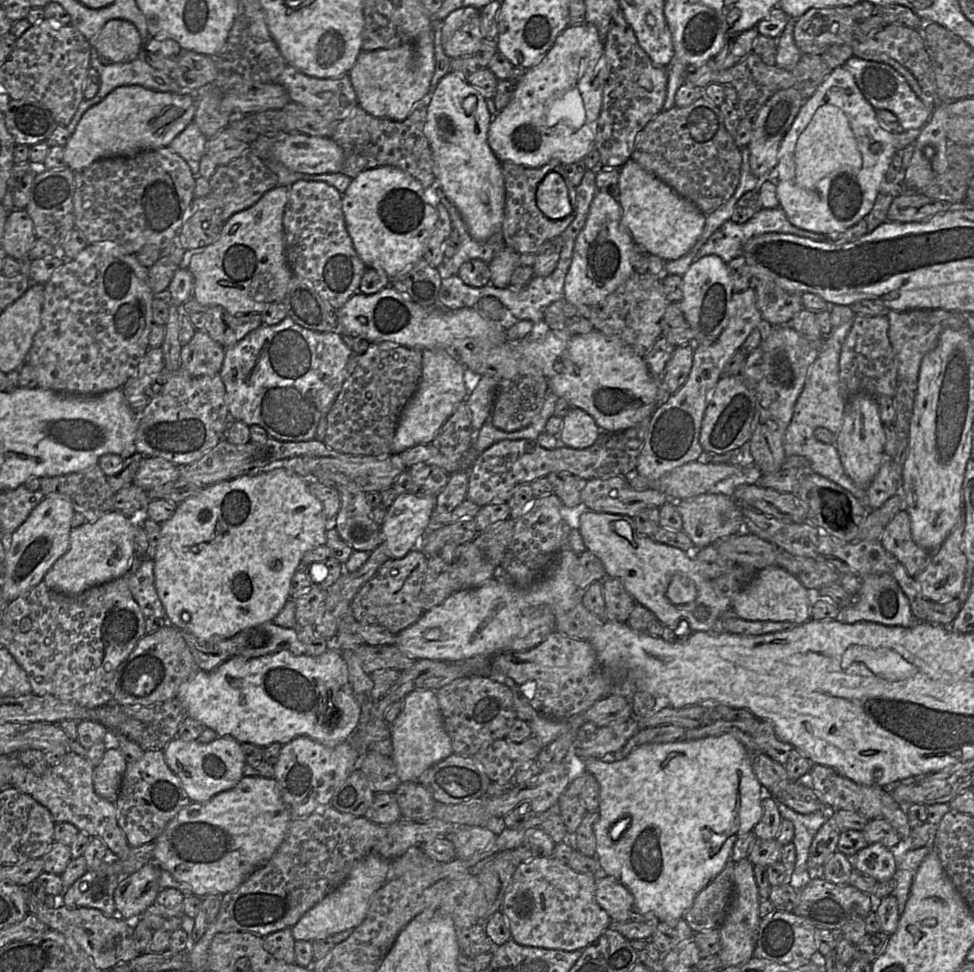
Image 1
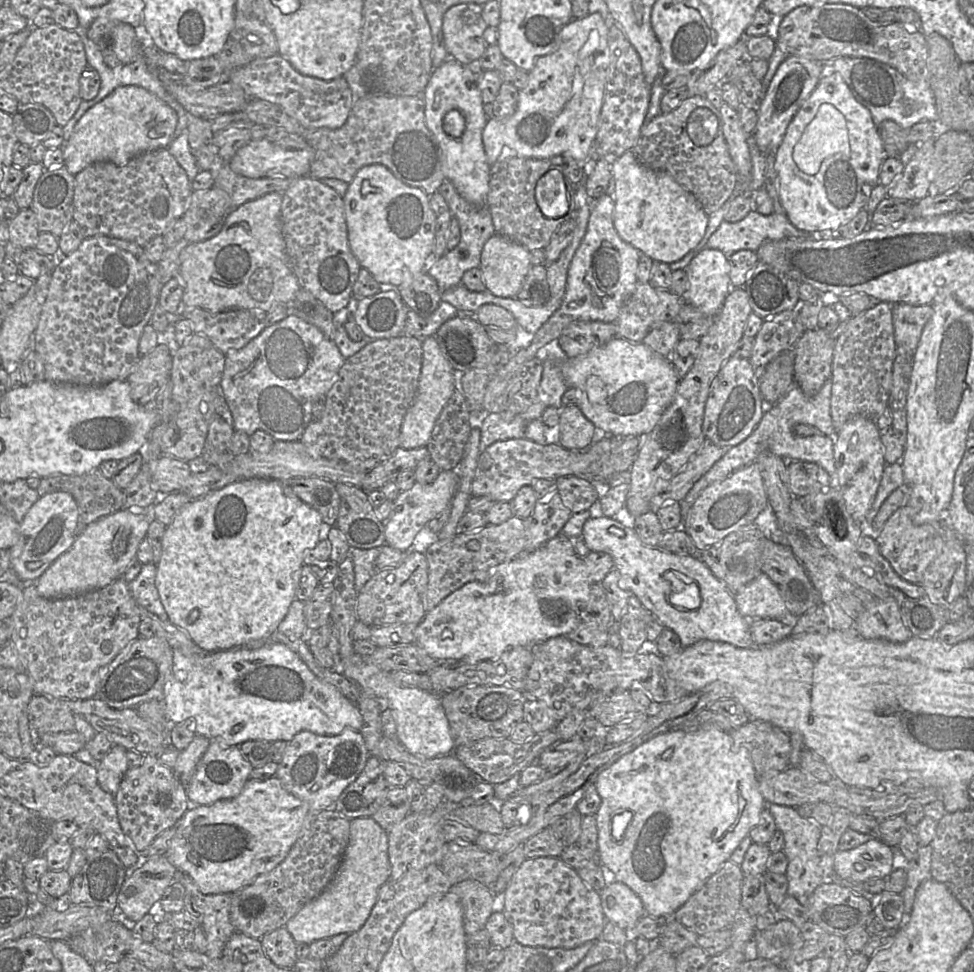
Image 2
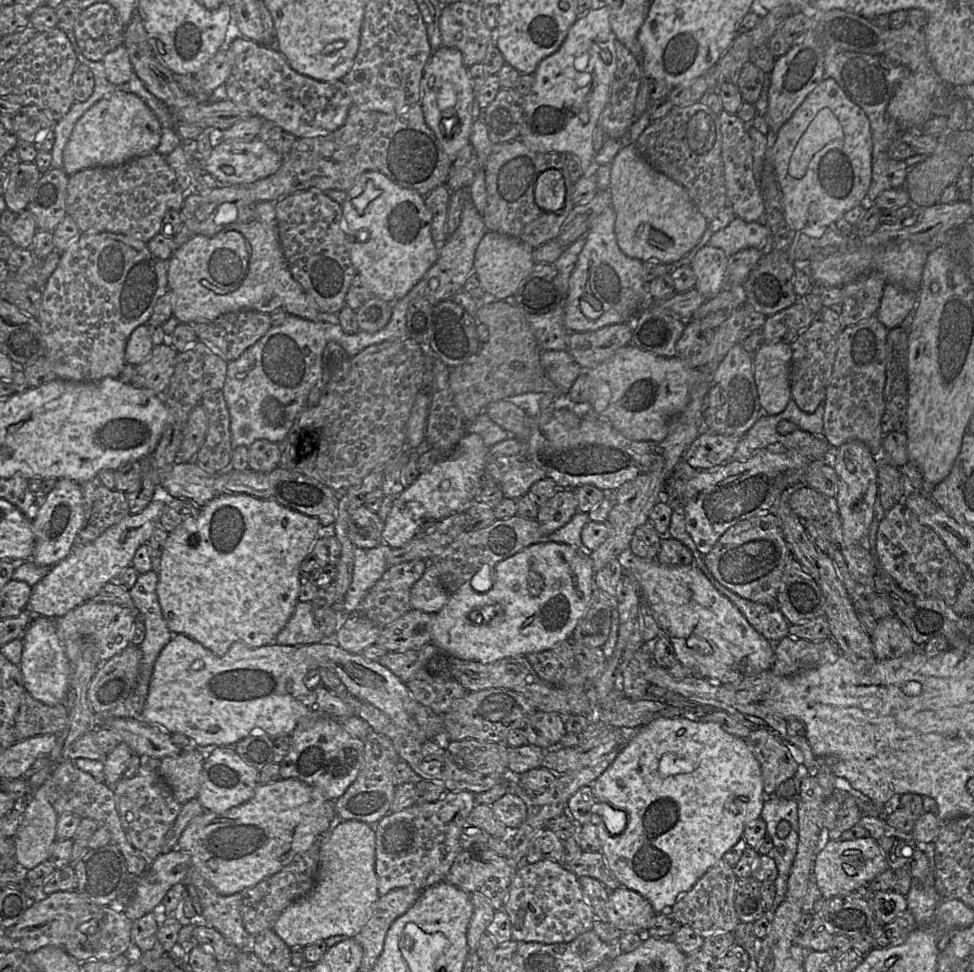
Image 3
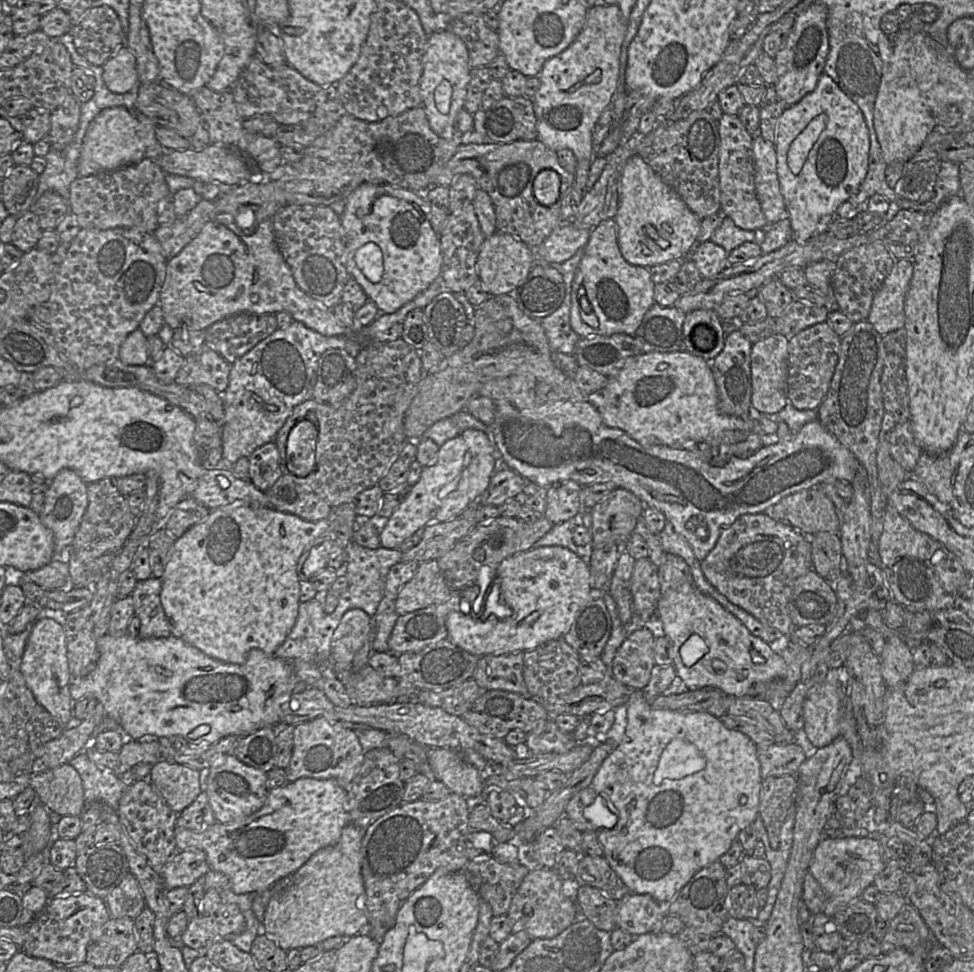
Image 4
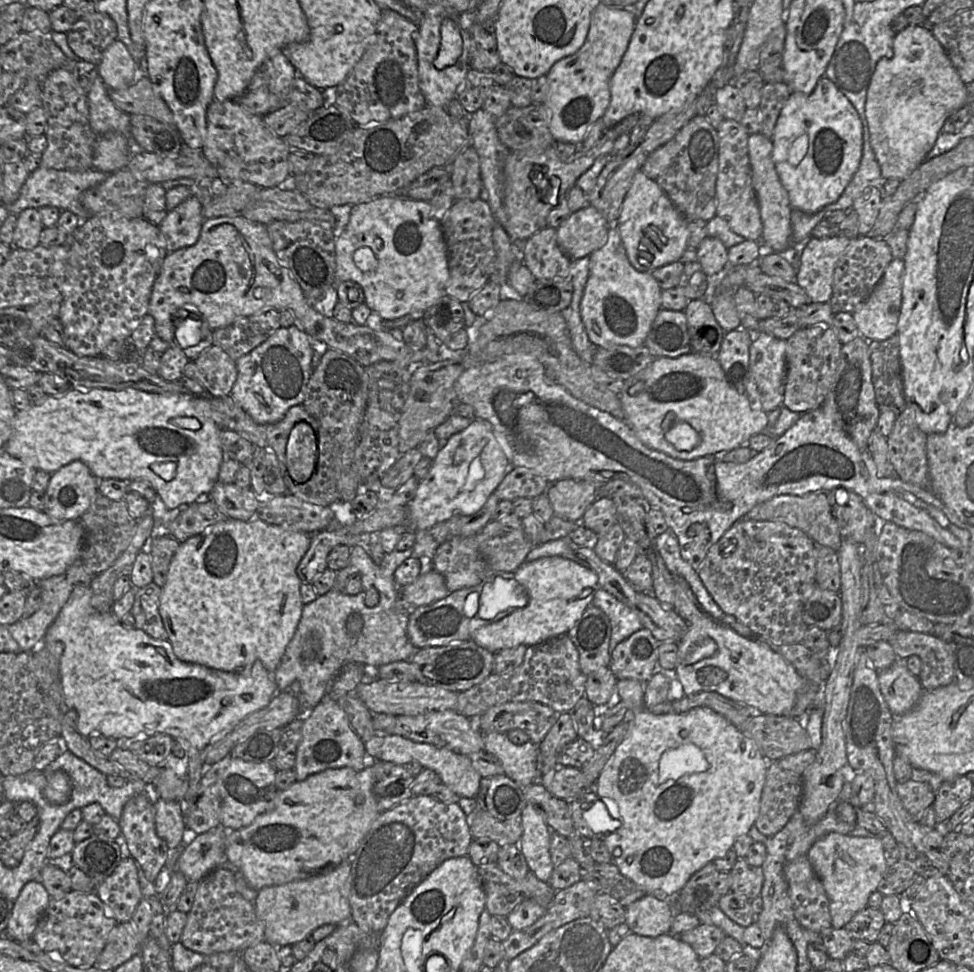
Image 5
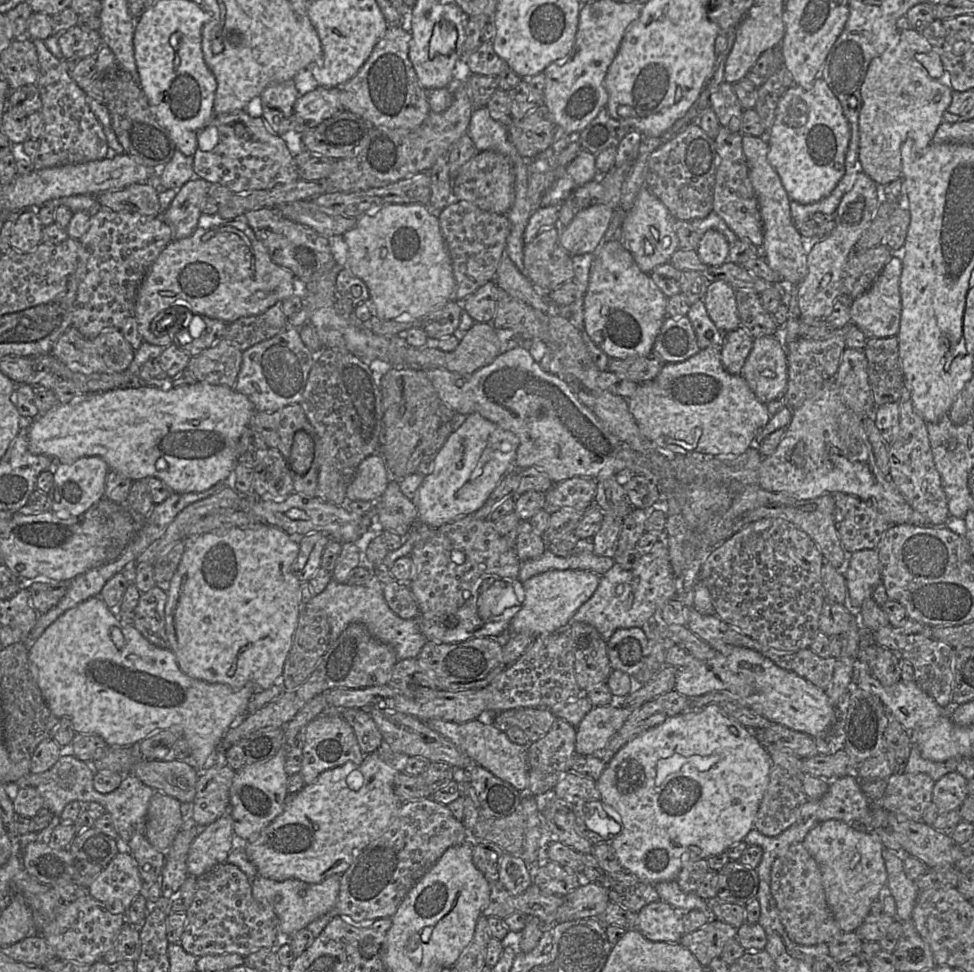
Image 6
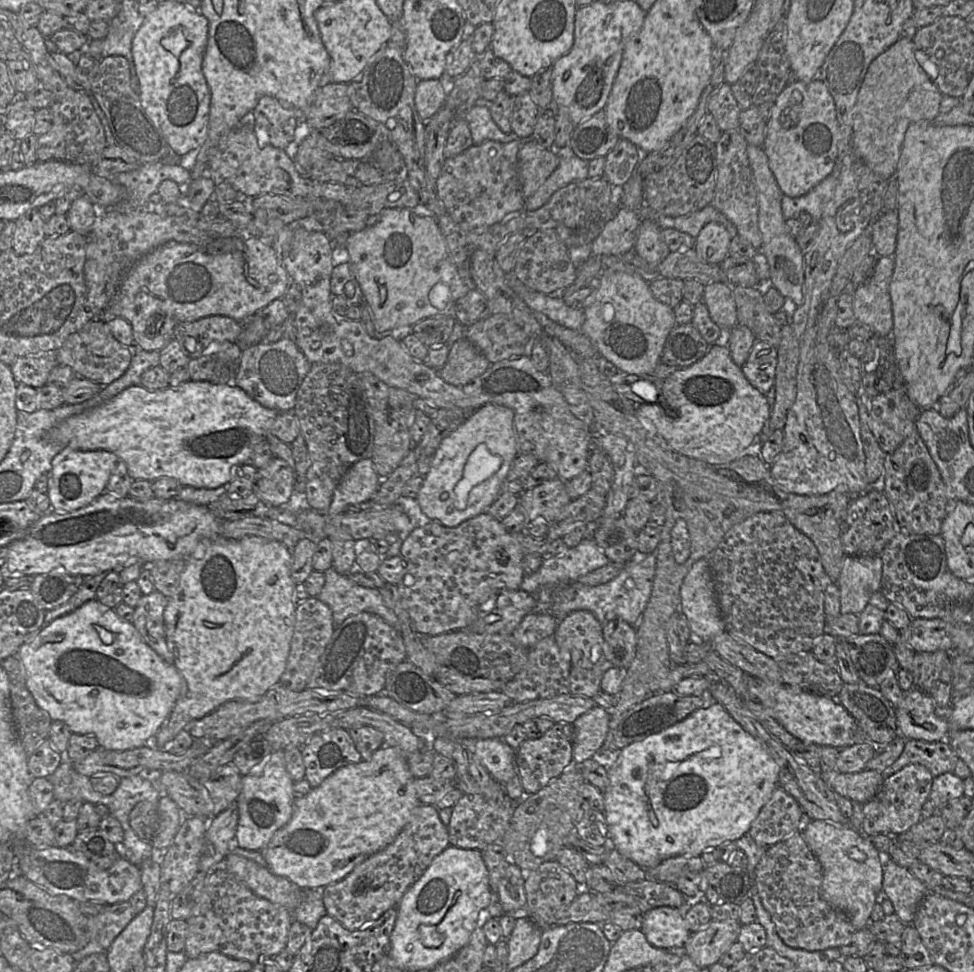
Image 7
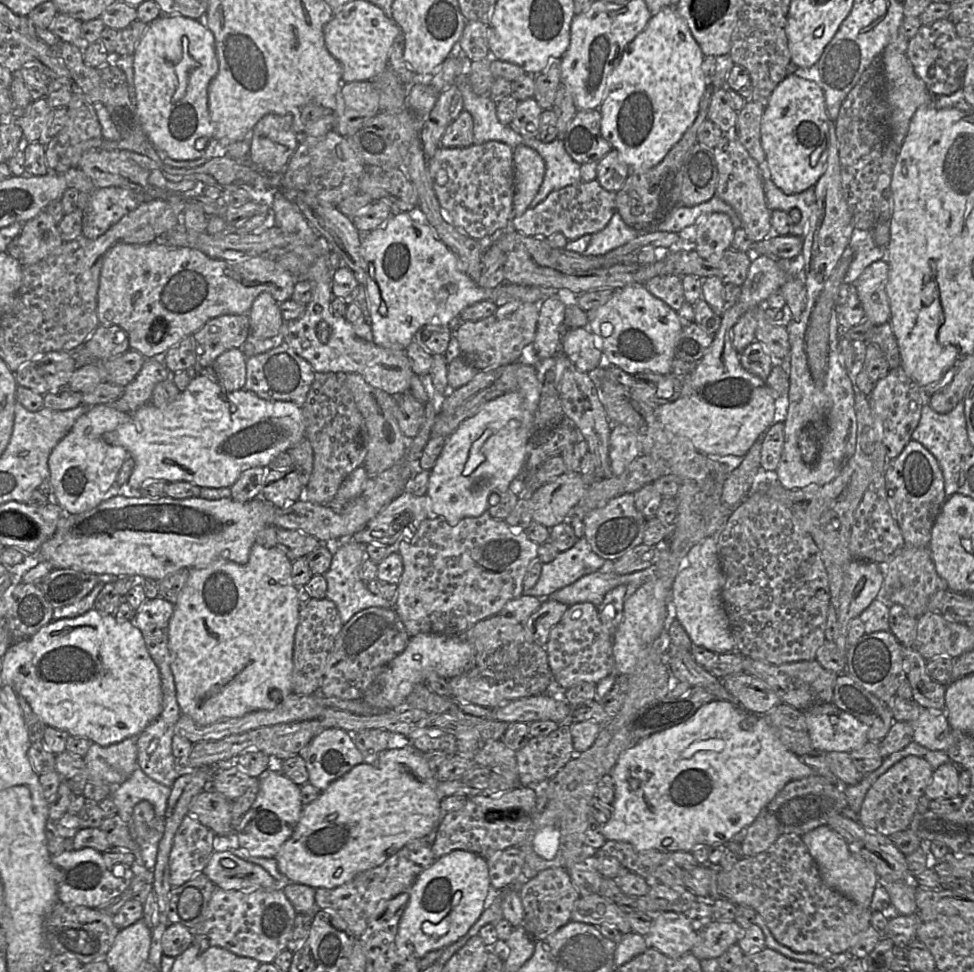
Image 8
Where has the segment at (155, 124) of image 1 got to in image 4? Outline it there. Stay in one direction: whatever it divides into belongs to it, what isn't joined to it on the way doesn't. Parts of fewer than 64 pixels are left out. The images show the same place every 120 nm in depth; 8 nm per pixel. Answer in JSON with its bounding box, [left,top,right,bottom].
[77,107,145,177]

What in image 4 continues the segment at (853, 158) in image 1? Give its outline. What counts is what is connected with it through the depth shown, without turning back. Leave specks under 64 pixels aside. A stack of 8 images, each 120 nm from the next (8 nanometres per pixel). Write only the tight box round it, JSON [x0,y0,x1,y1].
[787,114,827,174]

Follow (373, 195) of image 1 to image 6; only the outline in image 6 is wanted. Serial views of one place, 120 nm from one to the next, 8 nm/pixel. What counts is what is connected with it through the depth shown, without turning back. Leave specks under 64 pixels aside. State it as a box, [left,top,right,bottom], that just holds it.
[343,204,456,320]

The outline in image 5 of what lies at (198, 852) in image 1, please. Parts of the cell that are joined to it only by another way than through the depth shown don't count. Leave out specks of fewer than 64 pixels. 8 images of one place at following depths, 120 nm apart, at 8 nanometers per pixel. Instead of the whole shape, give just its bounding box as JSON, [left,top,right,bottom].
[154,765,380,891]

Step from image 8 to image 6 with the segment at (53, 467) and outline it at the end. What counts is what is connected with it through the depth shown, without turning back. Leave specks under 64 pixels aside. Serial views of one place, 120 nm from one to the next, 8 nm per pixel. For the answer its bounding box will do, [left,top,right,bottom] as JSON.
[47,456,110,519]

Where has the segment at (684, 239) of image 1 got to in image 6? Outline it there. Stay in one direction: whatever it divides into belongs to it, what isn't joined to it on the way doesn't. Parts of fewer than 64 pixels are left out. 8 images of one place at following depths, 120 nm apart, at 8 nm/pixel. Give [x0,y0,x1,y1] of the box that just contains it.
[620,186,679,274]

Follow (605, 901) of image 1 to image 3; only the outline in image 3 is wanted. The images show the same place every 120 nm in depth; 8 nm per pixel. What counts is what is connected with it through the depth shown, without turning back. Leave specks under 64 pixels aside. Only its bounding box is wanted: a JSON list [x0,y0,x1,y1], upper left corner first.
[606,886,656,932]

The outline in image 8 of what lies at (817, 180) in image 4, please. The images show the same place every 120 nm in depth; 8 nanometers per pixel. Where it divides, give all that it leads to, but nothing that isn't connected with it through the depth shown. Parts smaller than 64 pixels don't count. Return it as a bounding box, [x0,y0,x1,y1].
[761,75,829,195]

